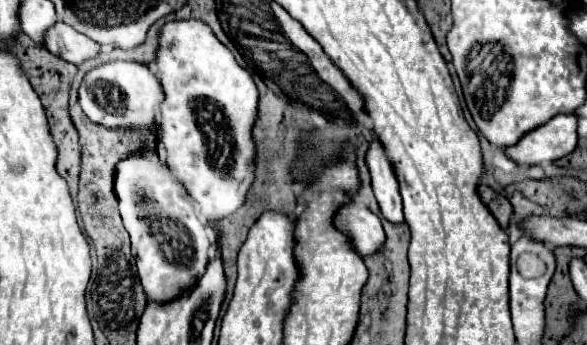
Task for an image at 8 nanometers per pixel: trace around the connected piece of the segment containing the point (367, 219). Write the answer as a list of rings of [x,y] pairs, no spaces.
[[[346,203],[336,215],[336,225],[352,239],[356,251],[362,257],[374,255],[384,245],[384,229],[376,215],[368,209],[356,207],[356,203]]]

